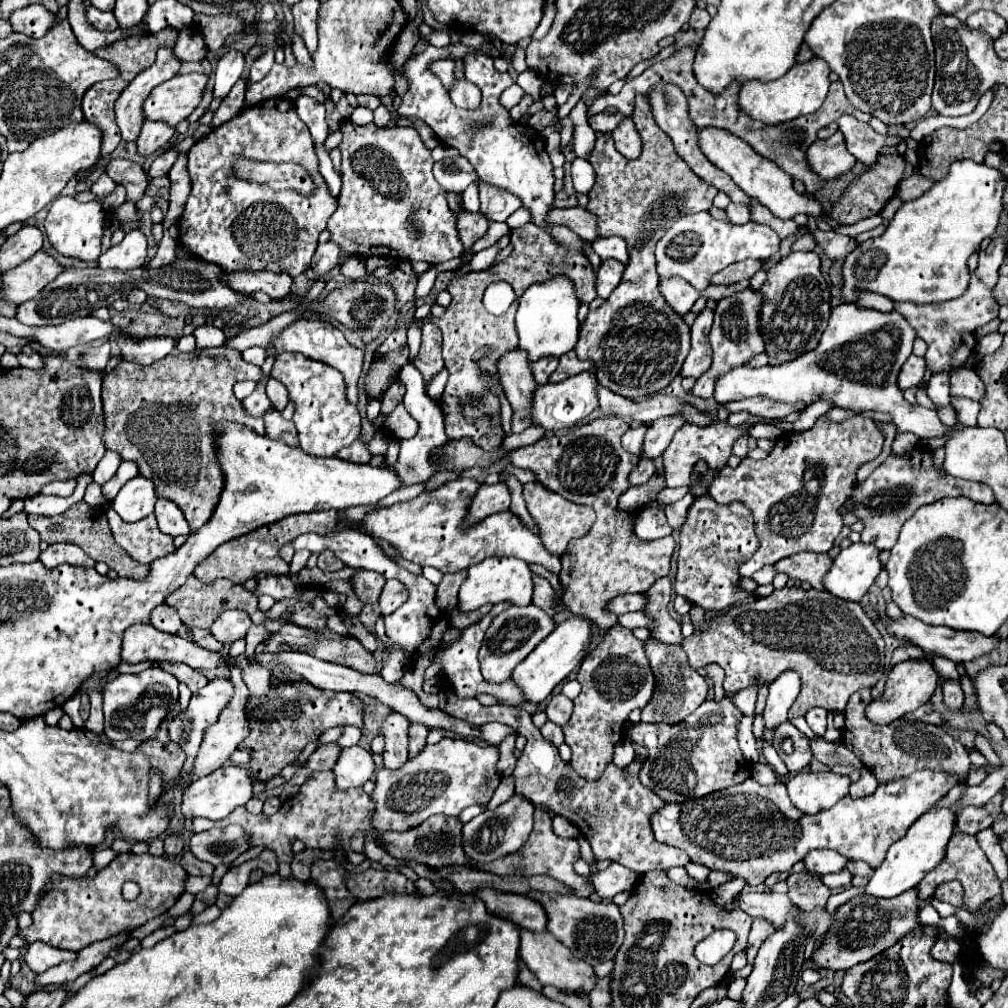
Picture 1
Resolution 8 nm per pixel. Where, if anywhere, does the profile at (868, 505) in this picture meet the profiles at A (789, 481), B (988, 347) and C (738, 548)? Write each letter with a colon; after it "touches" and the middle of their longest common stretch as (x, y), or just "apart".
A: touches (852, 489)
B: apart
C: apart

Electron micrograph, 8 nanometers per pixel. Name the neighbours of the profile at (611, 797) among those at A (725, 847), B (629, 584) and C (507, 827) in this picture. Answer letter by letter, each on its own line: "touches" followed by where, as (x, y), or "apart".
A: touches (662, 841)
B: apart
C: touches (526, 798)

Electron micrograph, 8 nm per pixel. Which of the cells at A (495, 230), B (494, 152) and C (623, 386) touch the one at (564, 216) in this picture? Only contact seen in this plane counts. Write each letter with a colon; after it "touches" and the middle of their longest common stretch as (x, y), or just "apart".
A: apart
B: touches (565, 225)
C: touches (596, 220)

